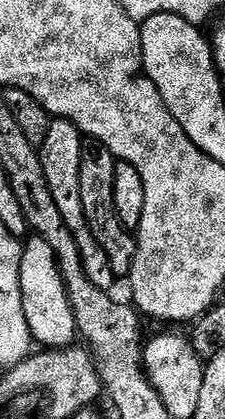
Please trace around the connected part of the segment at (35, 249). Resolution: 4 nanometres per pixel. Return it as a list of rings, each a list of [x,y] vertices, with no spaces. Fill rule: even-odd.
[[[31,235],[24,243],[20,262],[21,303],[28,321],[30,335],[35,343],[47,349],[62,349],[71,345],[78,336],[75,316],[71,310],[64,280],[60,275],[55,252],[48,242]]]

